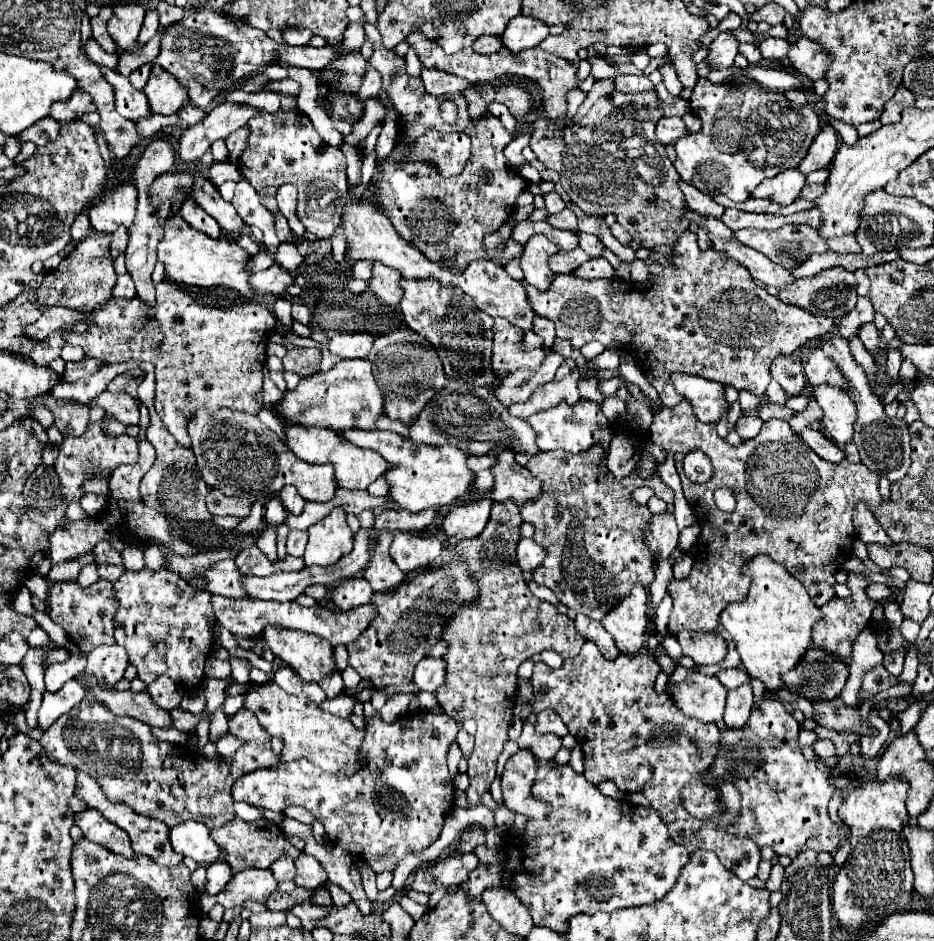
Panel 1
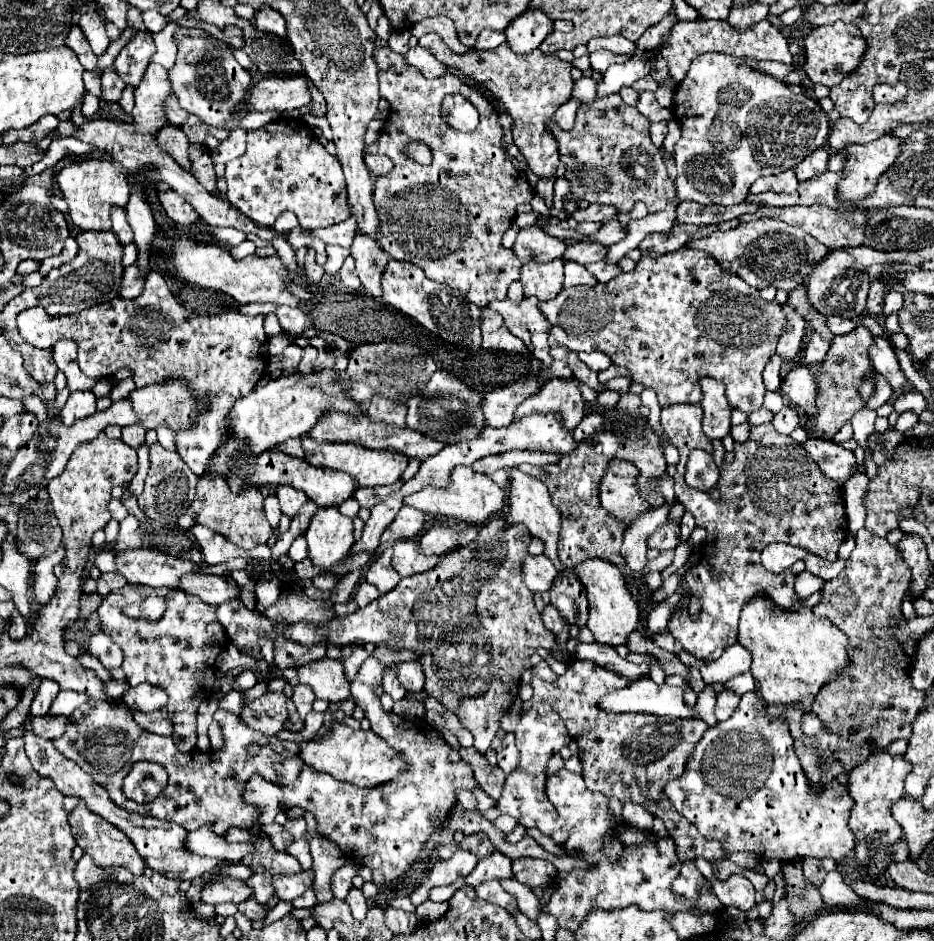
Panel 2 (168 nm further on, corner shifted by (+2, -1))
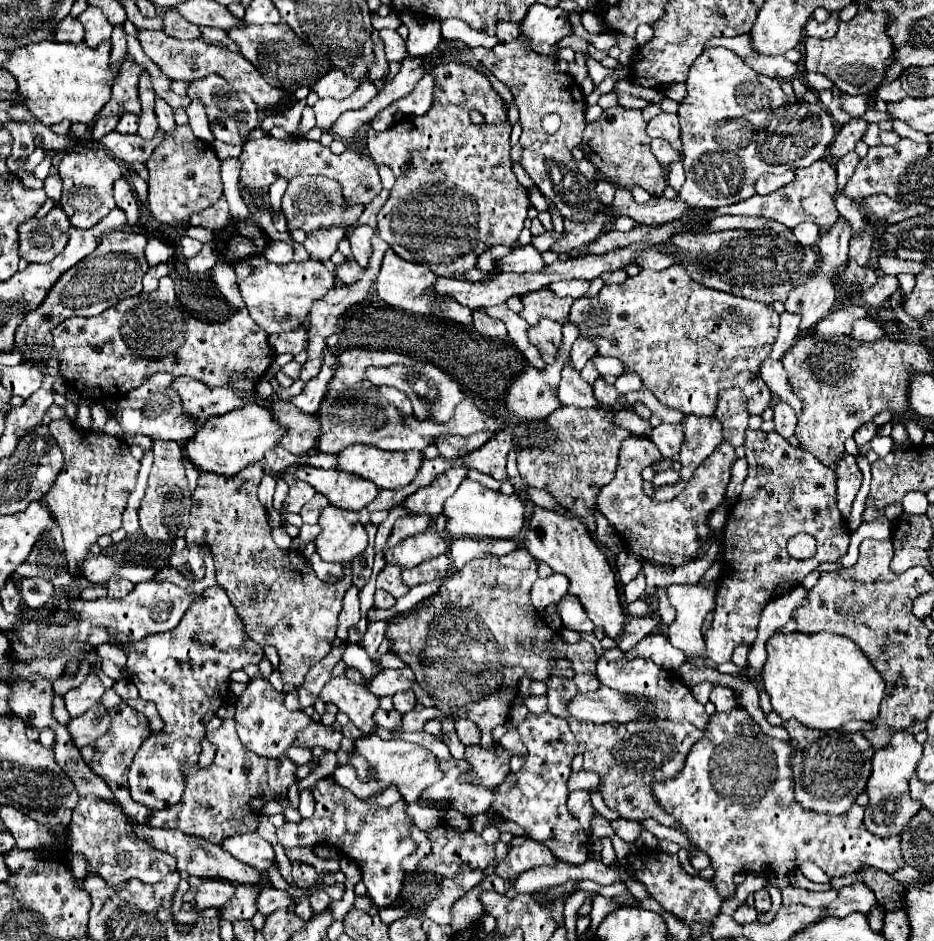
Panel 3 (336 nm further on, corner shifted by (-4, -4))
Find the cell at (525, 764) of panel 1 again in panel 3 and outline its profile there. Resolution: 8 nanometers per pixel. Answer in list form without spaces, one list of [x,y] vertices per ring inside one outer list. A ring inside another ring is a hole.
[[[542,713],[538,717],[528,715],[520,723],[518,733],[522,735],[522,743],[528,749],[528,759],[520,771],[510,773],[504,783],[494,787],[492,809],[498,813],[498,817],[516,821],[520,827],[524,827],[530,839],[544,843],[560,861],[576,865],[584,863],[588,835],[566,809],[566,781],[572,771],[570,763],[578,747],[574,733],[564,719],[550,713]]]

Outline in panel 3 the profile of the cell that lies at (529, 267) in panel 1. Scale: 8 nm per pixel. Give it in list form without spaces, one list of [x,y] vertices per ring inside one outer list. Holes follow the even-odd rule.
[[[542,287],[538,291],[524,293],[522,301],[524,301],[524,309],[520,311],[520,315],[530,325],[536,325],[540,317],[564,321],[568,317],[568,311],[570,311],[570,305],[574,299],[570,299],[570,297],[558,299],[558,297],[554,297],[554,293],[550,293],[548,287]]]

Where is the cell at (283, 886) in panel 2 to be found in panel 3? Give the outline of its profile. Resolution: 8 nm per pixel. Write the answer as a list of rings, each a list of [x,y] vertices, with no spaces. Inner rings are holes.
[[[264,887],[258,895],[258,911],[264,915],[270,915],[278,909],[288,909],[294,903],[294,897],[284,889]]]

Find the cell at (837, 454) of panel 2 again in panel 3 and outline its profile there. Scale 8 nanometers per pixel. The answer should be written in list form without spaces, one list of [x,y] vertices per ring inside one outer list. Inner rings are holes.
[[[844,453],[836,463],[834,463],[834,473],[838,477],[838,509],[842,517],[848,519],[852,501],[860,489],[862,483],[862,471],[856,465],[856,459],[848,453]]]

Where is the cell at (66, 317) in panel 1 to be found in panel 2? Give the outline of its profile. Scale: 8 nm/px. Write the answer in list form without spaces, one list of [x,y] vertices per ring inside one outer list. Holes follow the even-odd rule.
[[[180,276],[176,284],[168,282],[168,288],[162,294],[144,296],[146,302],[140,302],[140,298],[114,298],[72,316],[50,318],[36,306],[18,316],[18,330],[26,342],[40,348],[50,348],[62,338],[74,340],[78,344],[78,366],[90,378],[102,380],[120,368],[128,368],[138,388],[164,378],[184,378],[194,394],[202,398],[208,394],[212,406],[206,416],[192,430],[176,432],[178,454],[194,474],[202,476],[208,460],[224,442],[224,430],[220,430],[224,414],[236,398],[252,392],[266,372],[268,338],[262,328],[264,316],[252,318],[228,310],[220,292],[192,286]]]

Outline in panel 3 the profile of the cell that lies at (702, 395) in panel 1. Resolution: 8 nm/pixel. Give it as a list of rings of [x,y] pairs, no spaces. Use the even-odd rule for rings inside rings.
[[[726,389],[718,393],[718,407],[714,415],[722,423],[724,441],[730,441],[730,445],[740,447],[744,443],[744,431],[748,429],[744,393],[740,389]]]

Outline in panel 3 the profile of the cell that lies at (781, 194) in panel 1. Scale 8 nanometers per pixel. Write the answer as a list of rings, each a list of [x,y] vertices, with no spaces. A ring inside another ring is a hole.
[[[790,171],[790,173],[782,173],[782,175],[762,175],[758,181],[756,181],[756,193],[758,195],[770,195],[782,187],[786,187],[790,181],[794,181],[796,173]]]

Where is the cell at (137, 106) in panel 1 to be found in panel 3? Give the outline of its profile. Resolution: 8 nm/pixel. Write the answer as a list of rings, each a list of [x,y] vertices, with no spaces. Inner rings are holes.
[[[66,17],[62,19],[58,25],[56,25],[56,33],[54,33],[54,39],[56,41],[72,41],[72,43],[78,43],[78,41],[84,41],[84,33],[82,33],[82,25],[72,19],[72,17]]]

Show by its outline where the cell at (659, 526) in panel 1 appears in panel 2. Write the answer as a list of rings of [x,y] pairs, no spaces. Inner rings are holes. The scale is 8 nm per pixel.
[[[654,508],[648,514],[642,514],[636,518],[632,528],[624,532],[624,542],[622,542],[622,556],[626,556],[626,568],[630,570],[642,570],[646,566],[646,540],[648,534],[652,534],[658,526],[664,524],[664,518],[668,516],[668,508]]]

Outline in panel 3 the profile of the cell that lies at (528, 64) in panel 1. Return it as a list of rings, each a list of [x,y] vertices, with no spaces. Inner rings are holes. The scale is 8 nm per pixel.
[[[512,39],[510,43],[498,43],[492,49],[478,47],[472,53],[476,55],[478,63],[490,69],[494,77],[498,77],[512,91],[522,123],[522,135],[518,141],[522,147],[522,167],[534,179],[536,187],[558,207],[564,219],[570,221],[592,219],[596,209],[600,207],[600,201],[594,191],[594,183],[590,183],[586,177],[580,175],[578,165],[572,159],[572,149],[580,145],[582,133],[586,129],[586,117],[584,117],[586,103],[578,83],[568,73],[562,73],[556,59],[534,51],[522,39]],[[548,113],[562,115],[562,127],[554,135],[548,135],[540,127],[542,117]]]

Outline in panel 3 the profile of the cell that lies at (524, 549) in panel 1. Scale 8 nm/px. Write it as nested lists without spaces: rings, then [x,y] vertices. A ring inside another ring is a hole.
[[[552,573],[546,579],[536,579],[532,587],[532,605],[544,611],[550,603],[558,603],[568,593],[568,579],[562,573]]]

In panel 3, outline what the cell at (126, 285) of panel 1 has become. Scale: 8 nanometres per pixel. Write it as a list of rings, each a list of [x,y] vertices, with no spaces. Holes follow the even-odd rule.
[[[160,263],[160,265],[156,265],[156,267],[150,267],[148,271],[146,271],[146,275],[144,275],[144,291],[148,293],[148,291],[154,291],[156,287],[158,287],[158,279],[160,277],[164,277],[164,275],[168,275],[168,265],[166,263]]]

